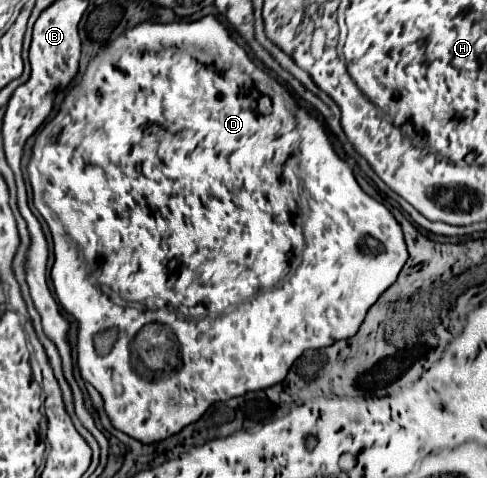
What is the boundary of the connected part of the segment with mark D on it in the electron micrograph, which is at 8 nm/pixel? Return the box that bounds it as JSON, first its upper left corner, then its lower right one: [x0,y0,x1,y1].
[33,16,409,444]

